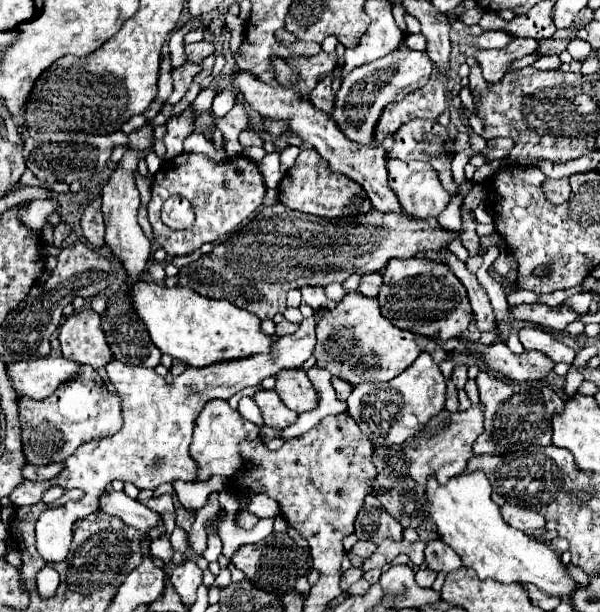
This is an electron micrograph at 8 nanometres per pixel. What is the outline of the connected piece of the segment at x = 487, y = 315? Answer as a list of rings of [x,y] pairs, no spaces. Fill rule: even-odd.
[[[441,249],[439,255],[445,259],[445,263],[449,265],[449,269],[459,277],[459,281],[467,289],[467,295],[469,295],[469,303],[471,303],[471,309],[473,309],[473,315],[475,315],[477,329],[481,333],[485,333],[485,331],[497,331],[499,329],[497,317],[495,317],[495,313],[491,309],[491,303],[489,303],[487,293],[477,283],[477,277],[473,273],[469,273],[465,269],[465,263],[461,263],[455,255],[451,255],[449,249]]]

